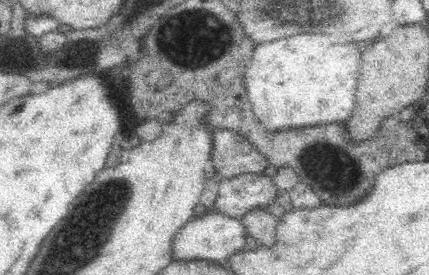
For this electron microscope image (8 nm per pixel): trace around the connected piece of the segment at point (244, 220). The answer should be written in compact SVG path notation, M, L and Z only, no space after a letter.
M254 208L248 210L240 220L247 233L250 233L260 246L270 247L277 243L275 231L279 219L268 209Z

